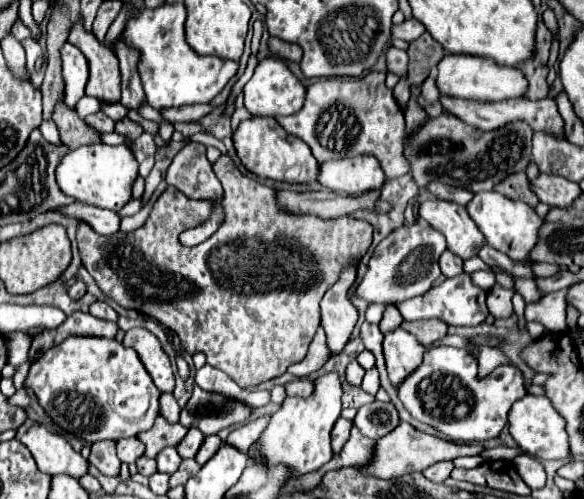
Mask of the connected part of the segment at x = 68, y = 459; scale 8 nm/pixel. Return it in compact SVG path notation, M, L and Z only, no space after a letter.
M26 420L18 428L16 438L28 446L38 464L38 470L50 476L68 474L72 478L82 478L88 474L88 460L76 452L66 438L48 432L44 426Z

